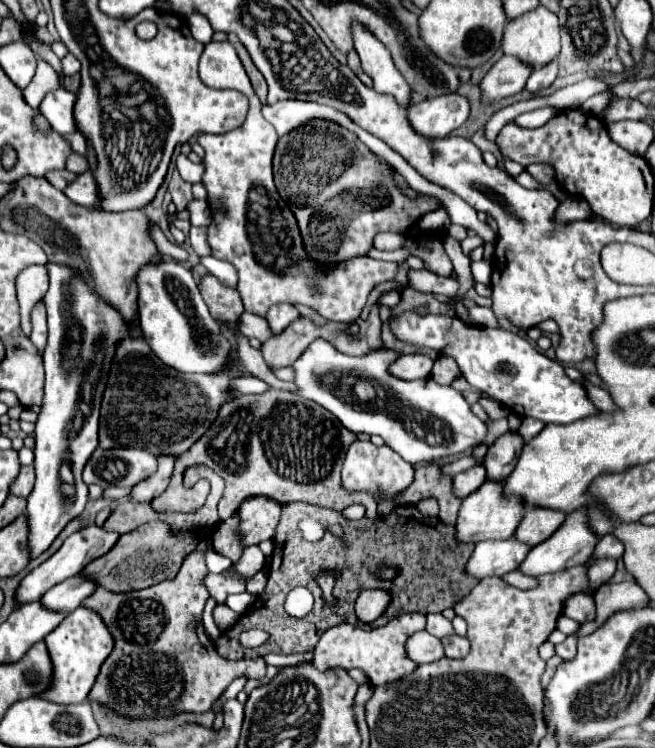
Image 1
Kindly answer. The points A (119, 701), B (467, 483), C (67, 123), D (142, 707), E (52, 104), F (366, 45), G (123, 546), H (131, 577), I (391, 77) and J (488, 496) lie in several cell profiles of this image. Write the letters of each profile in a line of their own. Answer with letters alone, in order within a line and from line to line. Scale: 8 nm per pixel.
A D
B
C E
F I
G H
J

